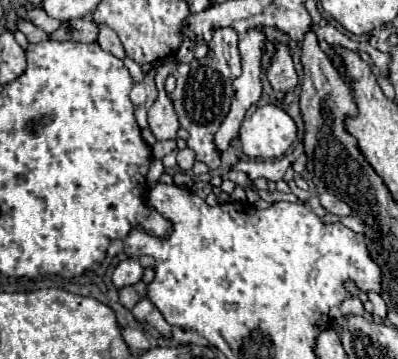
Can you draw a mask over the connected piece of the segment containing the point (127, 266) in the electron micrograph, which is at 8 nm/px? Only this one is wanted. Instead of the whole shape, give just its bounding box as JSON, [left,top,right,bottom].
[113,258,143,288]

